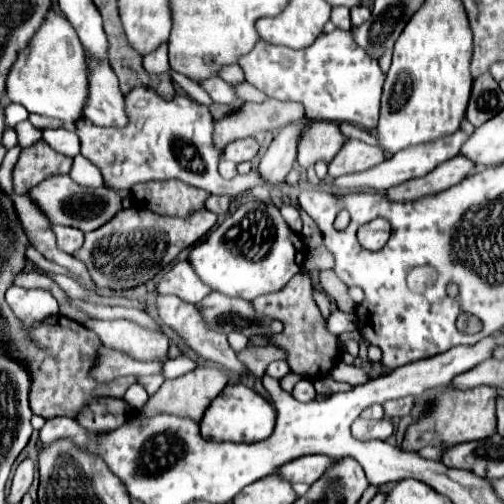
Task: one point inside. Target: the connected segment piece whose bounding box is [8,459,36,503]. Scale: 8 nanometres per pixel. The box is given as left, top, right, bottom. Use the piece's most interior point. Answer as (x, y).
(24, 474)

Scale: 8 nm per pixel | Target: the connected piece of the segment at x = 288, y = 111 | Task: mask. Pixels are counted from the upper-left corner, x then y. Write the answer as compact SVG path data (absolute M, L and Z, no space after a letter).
M266 99L264 103L246 103L238 113L216 121L214 143L226 147L234 139L250 137L258 131L272 131L304 121L304 107L292 101Z

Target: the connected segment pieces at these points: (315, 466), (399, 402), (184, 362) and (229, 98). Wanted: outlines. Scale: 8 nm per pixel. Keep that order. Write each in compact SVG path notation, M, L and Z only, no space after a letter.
M308 455L308 457L302 457L302 459L294 459L294 463L290 463L290 467L282 467L280 475L290 479L290 483L308 483L308 485L312 485L334 463L336 463L336 459L330 459L326 455Z
M396 399L396 401L388 401L384 403L384 413L386 417L404 417L412 411L414 407L414 399Z
M184 355L176 357L176 359L170 359L164 363L162 367L162 375L164 379L174 379L174 377L180 377L180 375L186 375L188 371L196 369L196 363Z
M208 79L206 83L200 83L200 87L204 87L208 91L208 95L216 101L216 103L224 103L224 105L234 105L238 101L236 89L232 85L228 85L222 79Z

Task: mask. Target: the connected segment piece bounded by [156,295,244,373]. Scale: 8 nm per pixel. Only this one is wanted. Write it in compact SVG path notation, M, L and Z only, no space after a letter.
M158 295L156 299L156 311L158 311L158 317L164 325L168 325L174 333L178 333L184 341L184 345L188 349L192 349L198 357L202 359L208 359L208 361L214 361L218 365L222 365L224 369L228 371L234 371L234 373L242 373L244 365L238 361L236 353L232 351L232 347L228 345L228 339L226 339L226 333L222 331L212 331L208 321L202 317L200 309L192 303L186 303L182 299L176 299L174 295Z

